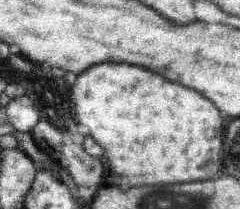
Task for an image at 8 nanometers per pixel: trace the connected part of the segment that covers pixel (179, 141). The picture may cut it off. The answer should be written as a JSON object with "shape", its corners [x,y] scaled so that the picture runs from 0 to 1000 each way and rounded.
{"shape":[[[421,301],[396,325],[375,325],[325,354],[321,392],[300,407],[300,483],[308,488],[308,526],[317,579],[346,603],[363,603],[375,622],[375,651],[413,679],[413,699],[438,727],[438,766],[454,775],[463,813],[496,842],[521,842],[538,861],[538,890],[563,880],[721,880],[721,871],[796,871],[796,861],[863,861],[863,852],[904,852],[904,813],[921,804],[921,660],[929,660],[929,574],[913,526],[838,450],[788,431],[775,411],[746,397],[713,392],[658,354],[579,325],[579,316],[529,301]]]}

